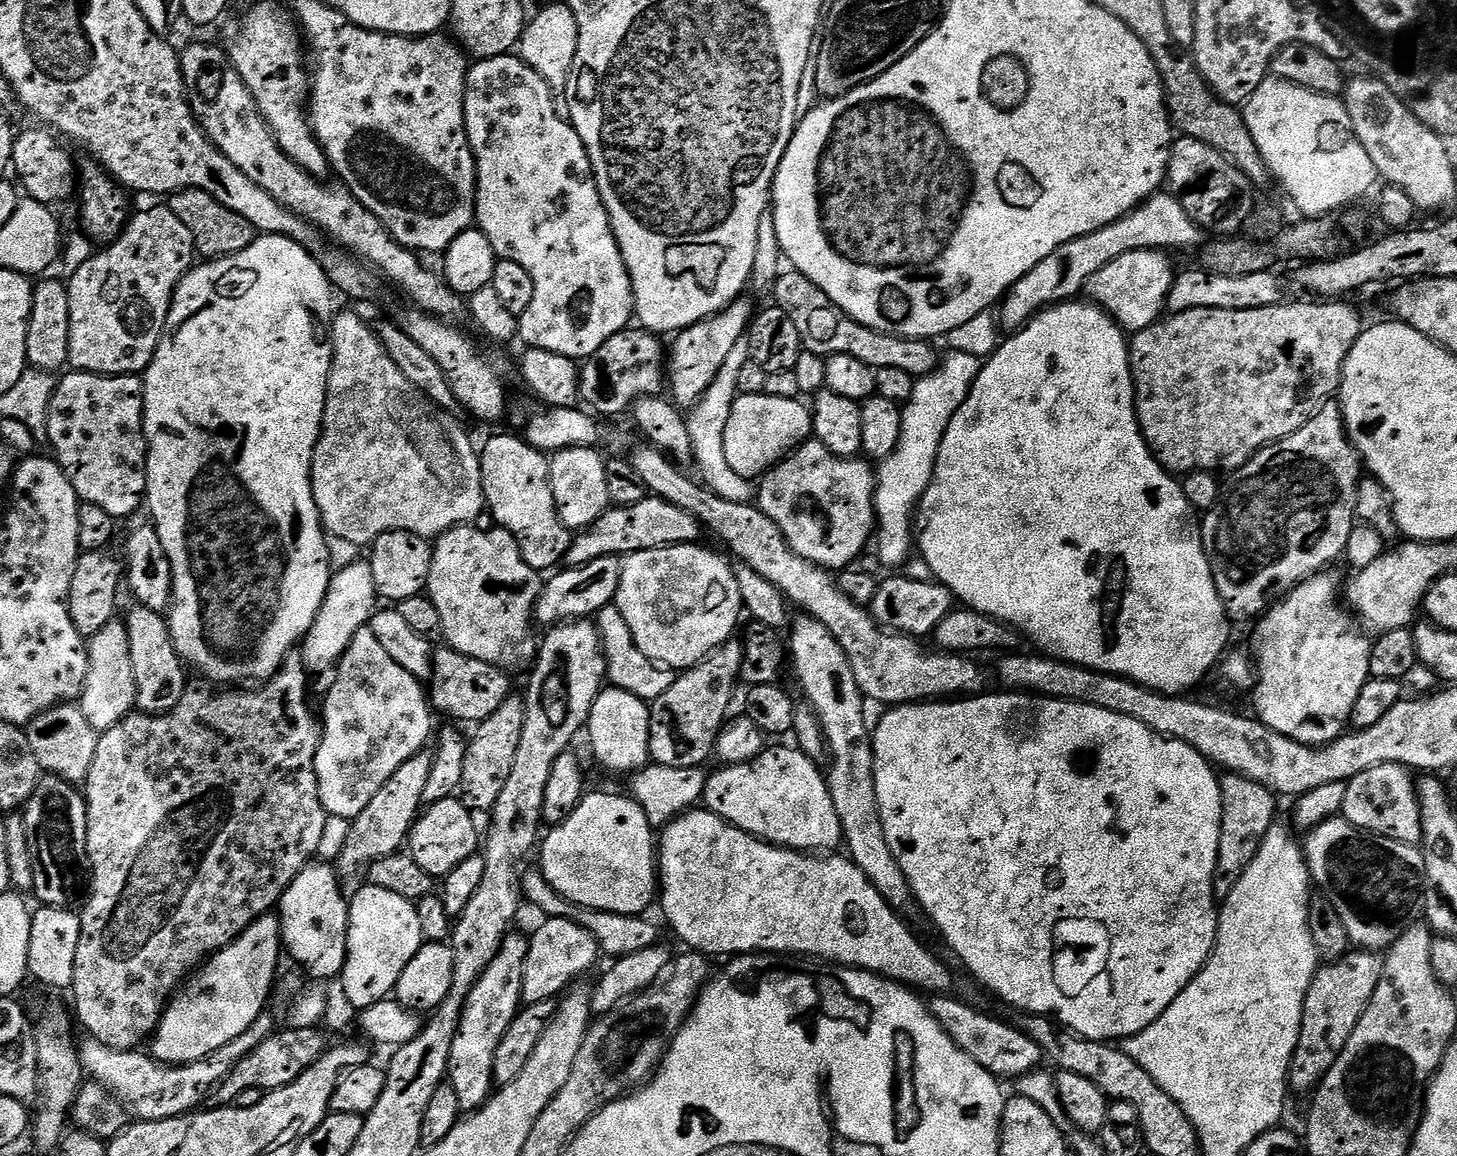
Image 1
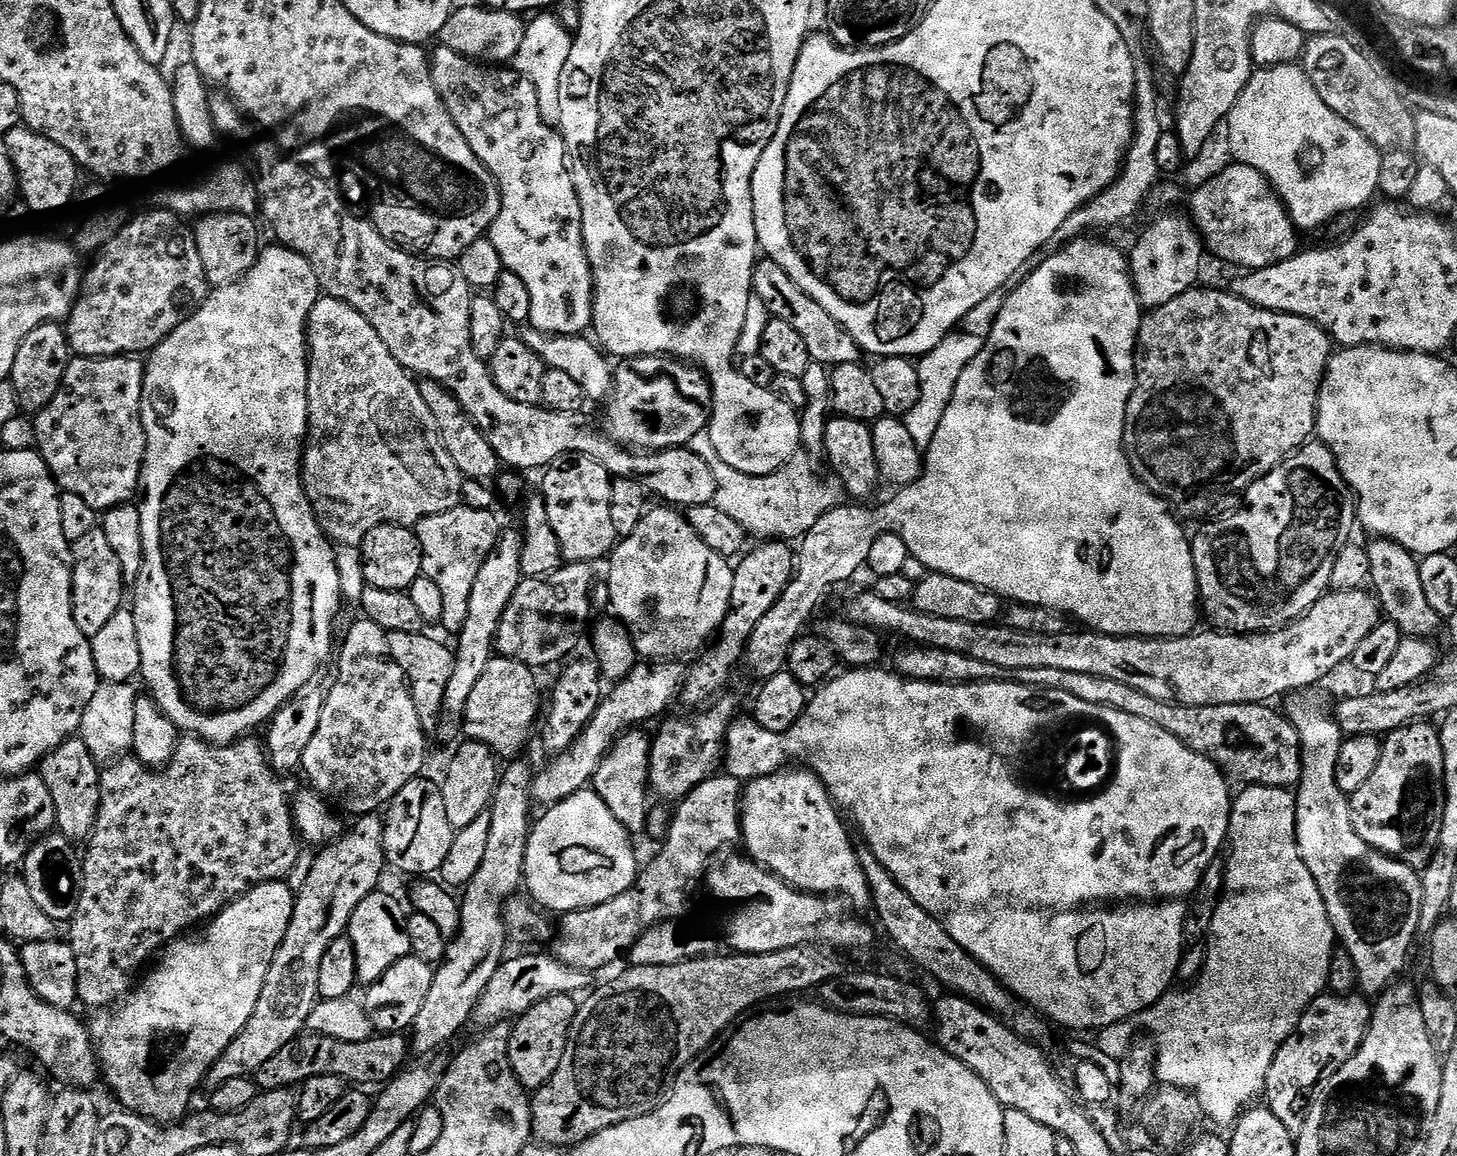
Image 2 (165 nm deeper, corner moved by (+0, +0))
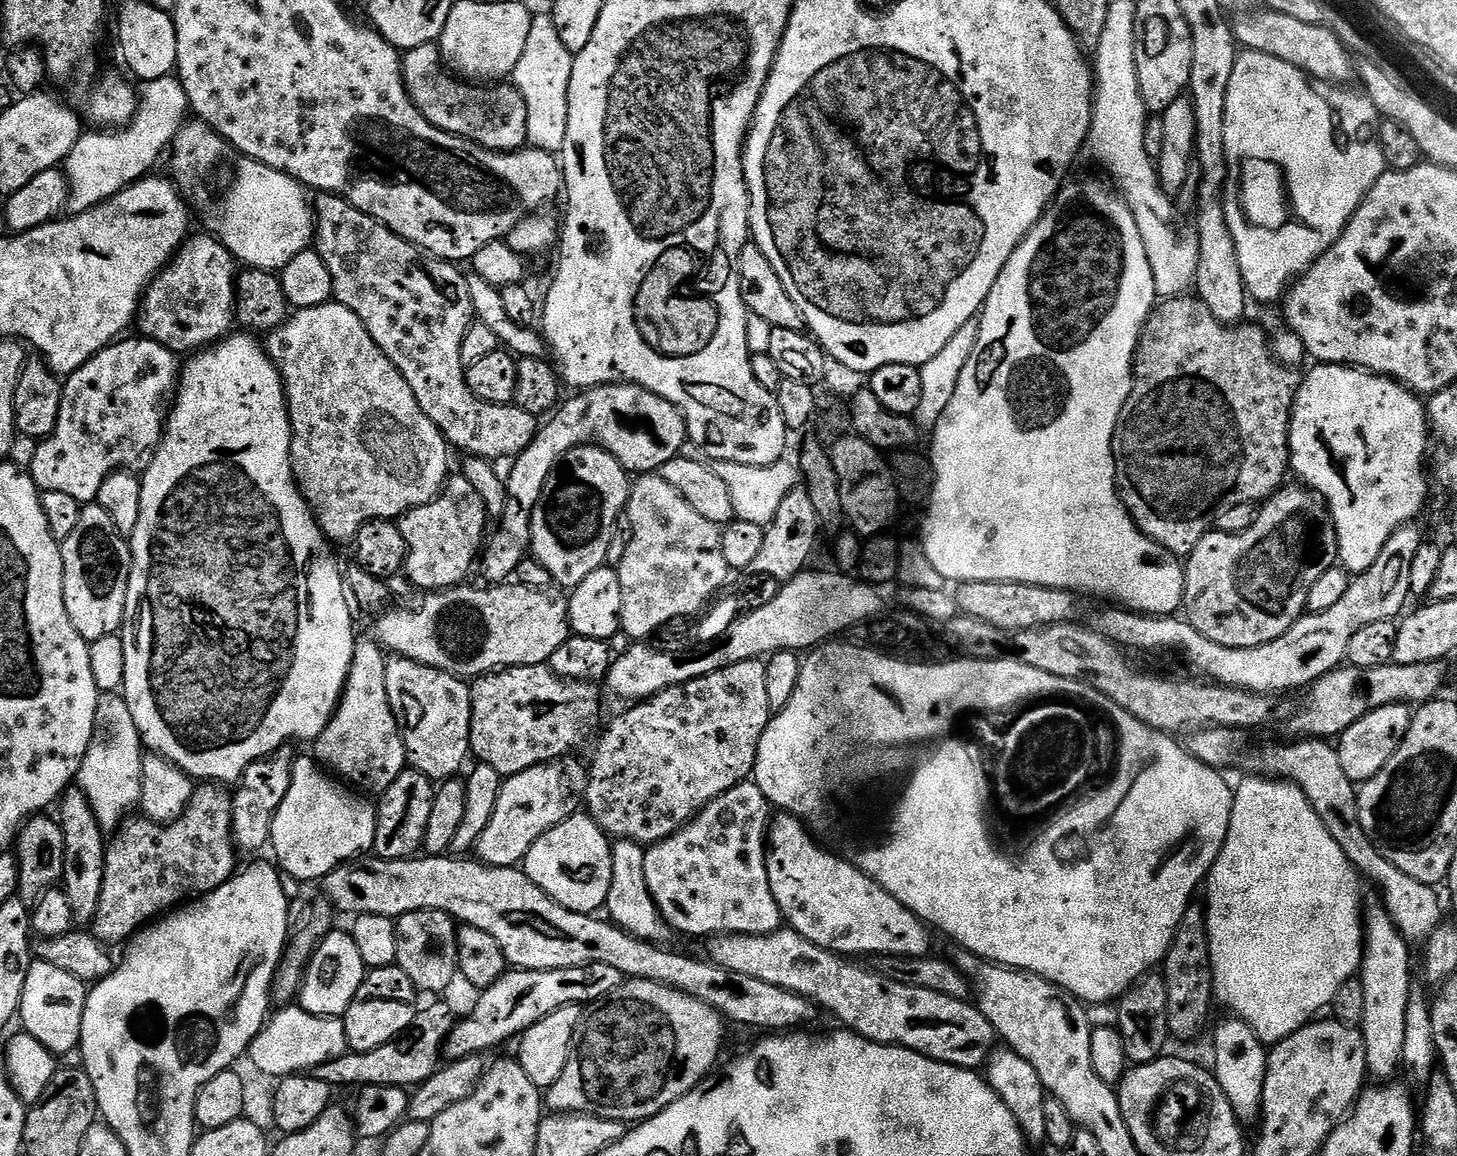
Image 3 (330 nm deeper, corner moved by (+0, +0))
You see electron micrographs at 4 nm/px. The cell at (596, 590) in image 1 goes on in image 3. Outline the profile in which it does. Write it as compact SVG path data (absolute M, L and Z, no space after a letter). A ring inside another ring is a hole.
M519 582L468 587L428 592L417 608L393 607L375 617L371 635L392 656L405 656L461 678L479 678L506 668L547 664L554 650L568 640L568 605L563 599L555 600L547 596L547 591L533 590Z

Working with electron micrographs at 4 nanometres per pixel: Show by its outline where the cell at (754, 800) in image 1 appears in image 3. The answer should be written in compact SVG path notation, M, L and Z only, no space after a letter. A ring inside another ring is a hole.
M776 814L771 817L768 825L766 870L770 878L770 894L774 894L774 902L778 902L778 910L783 923L787 927L793 928L798 934L802 934L802 938L806 938L814 946L818 946L827 952L834 952L836 955L845 958L860 958L856 956L872 956L871 958L879 958L881 956L927 956L933 951L933 933L930 931L929 925L917 918L909 908L902 906L902 902L898 902L898 898L894 898L894 894L890 894L882 885L870 879L861 868L857 868L855 864L849 862L843 855L837 854L835 856L834 853L827 852L824 848L819 848L815 839L817 840L817 837L809 831L804 821L798 819L798 817L787 814Z

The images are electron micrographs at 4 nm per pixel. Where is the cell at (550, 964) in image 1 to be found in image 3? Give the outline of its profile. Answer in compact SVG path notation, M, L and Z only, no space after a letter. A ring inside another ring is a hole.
M745 782L714 798L676 833L645 851L646 886L652 901L677 933L685 932L688 936L703 938L765 936L781 928L782 917L778 902L774 902L774 894L770 894L770 878L766 870L769 823L767 798L755 782Z

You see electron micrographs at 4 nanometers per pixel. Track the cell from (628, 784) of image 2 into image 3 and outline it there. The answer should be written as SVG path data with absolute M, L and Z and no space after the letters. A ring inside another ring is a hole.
M617 839L612 844L612 873L610 874L610 894L606 905L606 916L616 927L638 940L646 940L657 946L664 946L674 936L674 929L652 901L646 886L645 845L632 840Z

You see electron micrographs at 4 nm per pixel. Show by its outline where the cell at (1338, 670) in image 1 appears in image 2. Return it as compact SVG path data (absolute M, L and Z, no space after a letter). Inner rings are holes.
M1316 708L1291 713L1290 719L1298 730L1302 754L1303 770L1294 789L1296 837L1302 862L1306 862L1306 870L1314 874L1318 890L1322 890L1337 941L1358 966L1359 991L1376 998L1399 977L1396 975L1403 970L1412 943L1418 940L1420 872L1392 856L1383 856L1358 838L1352 825L1350 796L1339 788L1336 777L1342 733L1335 719Z

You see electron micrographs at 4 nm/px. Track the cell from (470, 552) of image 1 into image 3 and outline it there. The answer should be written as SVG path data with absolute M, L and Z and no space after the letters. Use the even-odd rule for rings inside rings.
M462 474L449 475L443 492L430 502L422 506L410 509L398 520L400 533L407 548L407 555L404 558L403 575L409 576L418 587L428 592L439 592L445 588L455 588L463 585L472 568L472 563L477 563L482 552L482 545L486 540L486 533L489 531L490 517L483 504L481 495L477 493L470 482Z

